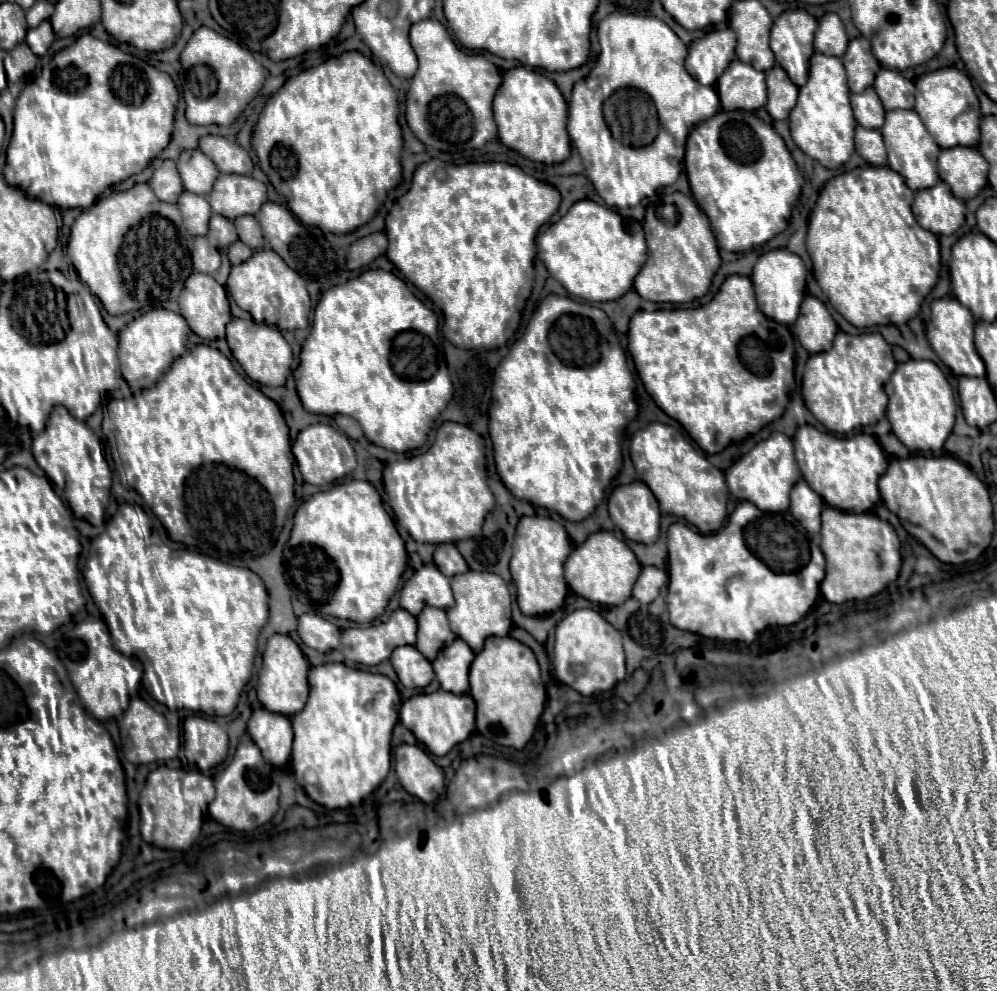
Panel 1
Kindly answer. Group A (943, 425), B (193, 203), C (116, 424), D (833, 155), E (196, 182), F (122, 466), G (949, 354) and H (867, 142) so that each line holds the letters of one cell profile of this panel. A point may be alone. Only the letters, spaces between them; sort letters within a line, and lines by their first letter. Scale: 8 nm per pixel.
A
B
C F
D
E
G
H

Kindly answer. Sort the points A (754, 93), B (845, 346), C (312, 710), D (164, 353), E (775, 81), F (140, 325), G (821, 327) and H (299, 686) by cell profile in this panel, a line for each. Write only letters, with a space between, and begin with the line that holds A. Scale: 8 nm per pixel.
A
B
C
D F
E
G
H

